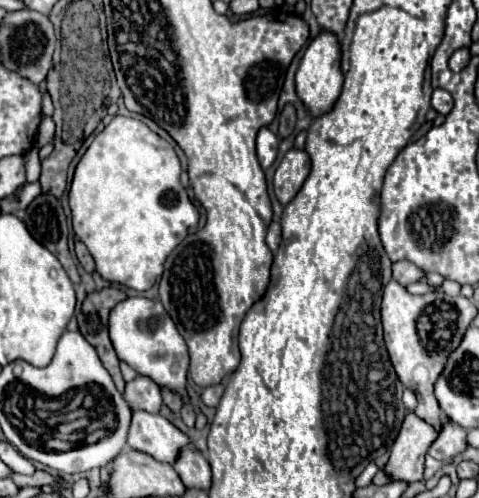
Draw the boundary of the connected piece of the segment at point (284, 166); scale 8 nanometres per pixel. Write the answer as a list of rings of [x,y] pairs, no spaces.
[[[292,148],[280,162],[276,174],[274,174],[274,194],[280,200],[282,206],[286,206],[300,186],[304,184],[306,176],[310,172],[310,158],[304,150]]]

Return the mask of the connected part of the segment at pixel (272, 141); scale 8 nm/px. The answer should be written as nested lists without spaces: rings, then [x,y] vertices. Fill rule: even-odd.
[[[262,128],[256,138],[256,154],[260,166],[268,168],[276,160],[276,152],[278,152],[278,138],[268,128]]]

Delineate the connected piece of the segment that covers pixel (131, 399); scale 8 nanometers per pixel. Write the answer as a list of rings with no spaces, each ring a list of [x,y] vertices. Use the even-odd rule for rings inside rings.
[[[138,374],[134,380],[126,382],[126,390],[122,396],[132,410],[158,412],[162,406],[160,386],[154,380],[150,380],[148,376]]]

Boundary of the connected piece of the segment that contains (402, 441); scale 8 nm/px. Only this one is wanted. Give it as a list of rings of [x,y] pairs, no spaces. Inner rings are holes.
[[[408,412],[400,434],[390,450],[390,460],[386,470],[394,480],[418,482],[424,476],[424,458],[432,442],[438,438],[440,428],[434,428],[426,420]]]

